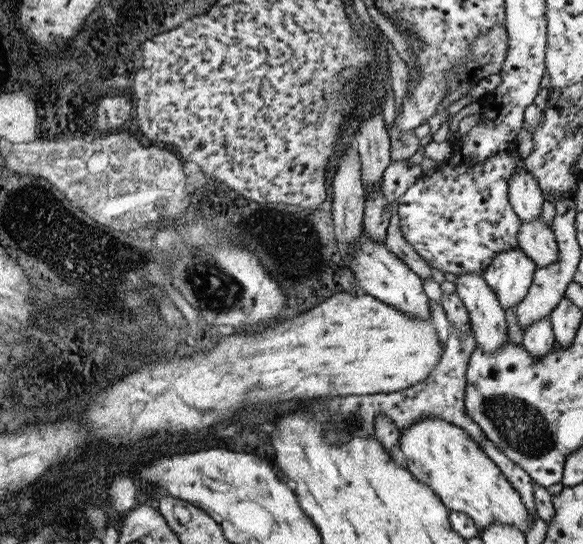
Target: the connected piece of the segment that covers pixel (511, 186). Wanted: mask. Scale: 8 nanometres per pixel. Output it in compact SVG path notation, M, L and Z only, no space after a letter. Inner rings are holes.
M519 162L516 165L514 173L507 181L508 199L513 207L513 212L522 223L540 216L544 196L530 172Z

